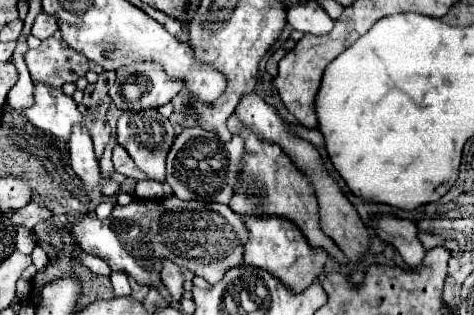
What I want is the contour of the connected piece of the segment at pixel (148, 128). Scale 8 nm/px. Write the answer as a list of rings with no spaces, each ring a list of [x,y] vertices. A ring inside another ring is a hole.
[[[123,112],[117,120],[117,142],[149,180],[165,182],[165,158],[175,142],[175,130],[167,118],[145,118],[145,112]]]

